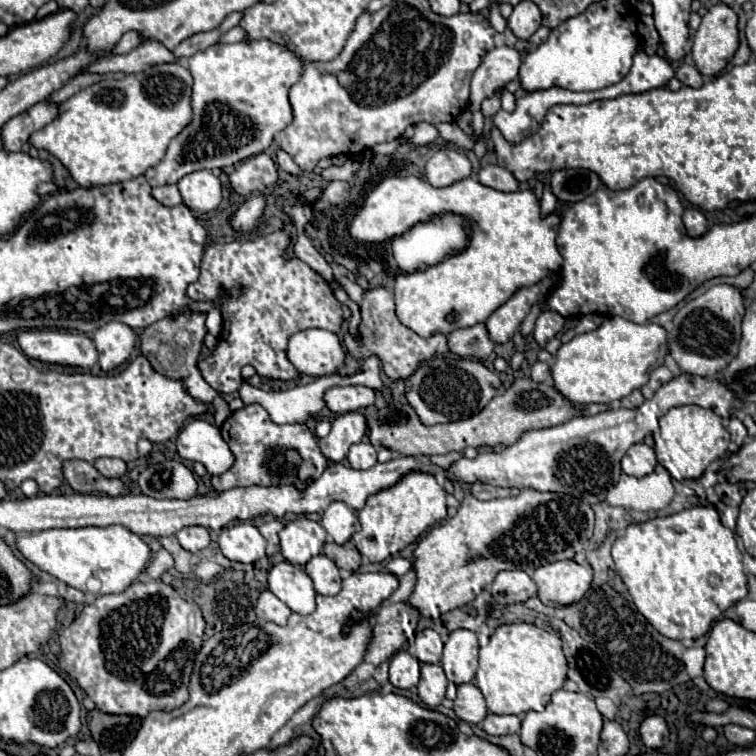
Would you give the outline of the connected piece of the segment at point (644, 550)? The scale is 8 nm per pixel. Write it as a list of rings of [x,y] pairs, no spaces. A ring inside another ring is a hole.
[[[690,507],[668,517],[654,517],[644,523],[630,523],[622,537],[612,545],[616,573],[622,577],[634,605],[646,621],[664,637],[698,639],[708,633],[710,625],[736,601],[748,595],[746,575],[742,571],[742,553],[734,533],[720,523],[714,507]]]

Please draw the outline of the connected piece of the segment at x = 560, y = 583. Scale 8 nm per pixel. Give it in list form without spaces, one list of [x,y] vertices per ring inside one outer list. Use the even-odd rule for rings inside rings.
[[[572,559],[538,567],[532,575],[544,605],[570,605],[580,601],[592,583],[592,567]]]

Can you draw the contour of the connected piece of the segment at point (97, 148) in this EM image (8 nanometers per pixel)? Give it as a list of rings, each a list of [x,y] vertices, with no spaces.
[[[180,63],[154,65],[142,73],[126,75],[124,79],[106,77],[102,83],[94,83],[68,101],[60,103],[58,117],[40,131],[34,131],[30,143],[36,149],[46,149],[56,155],[80,187],[98,187],[128,181],[144,175],[148,167],[154,167],[164,159],[170,141],[192,121],[190,97],[192,75]]]

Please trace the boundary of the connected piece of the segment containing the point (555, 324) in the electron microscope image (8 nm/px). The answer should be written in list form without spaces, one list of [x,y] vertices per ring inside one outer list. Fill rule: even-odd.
[[[542,311],[536,319],[536,327],[534,327],[534,339],[538,341],[540,347],[544,347],[552,337],[556,337],[562,331],[564,319],[560,313],[556,311]]]

